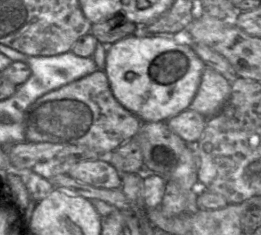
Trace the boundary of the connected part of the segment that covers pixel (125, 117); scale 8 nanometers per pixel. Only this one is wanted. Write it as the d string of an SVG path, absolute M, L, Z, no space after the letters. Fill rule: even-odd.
M104 71L95 72L64 85L38 98L24 114L25 139L31 143L72 144L85 146L97 151L103 157L137 134L142 121L132 112L125 109L113 96L108 78Z

